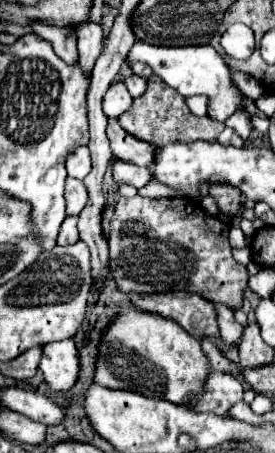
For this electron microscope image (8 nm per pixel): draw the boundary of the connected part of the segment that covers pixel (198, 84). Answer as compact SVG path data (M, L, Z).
M136 40L126 56L126 64L146 62L154 74L158 74L168 86L182 96L204 94L210 98L208 116L224 122L236 108L242 106L238 88L230 82L230 72L222 56L212 46L156 46L146 40Z

